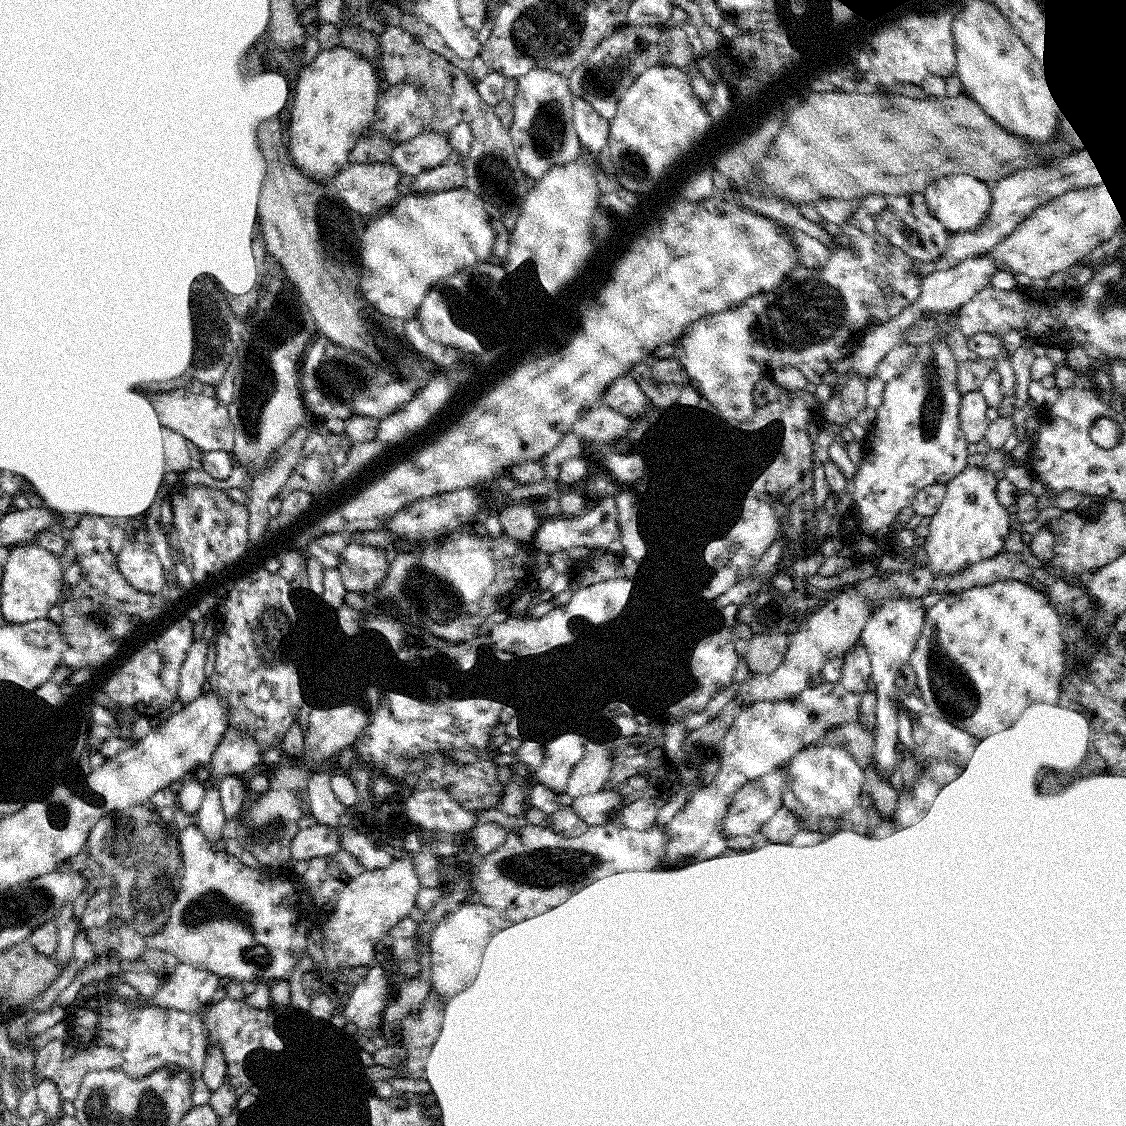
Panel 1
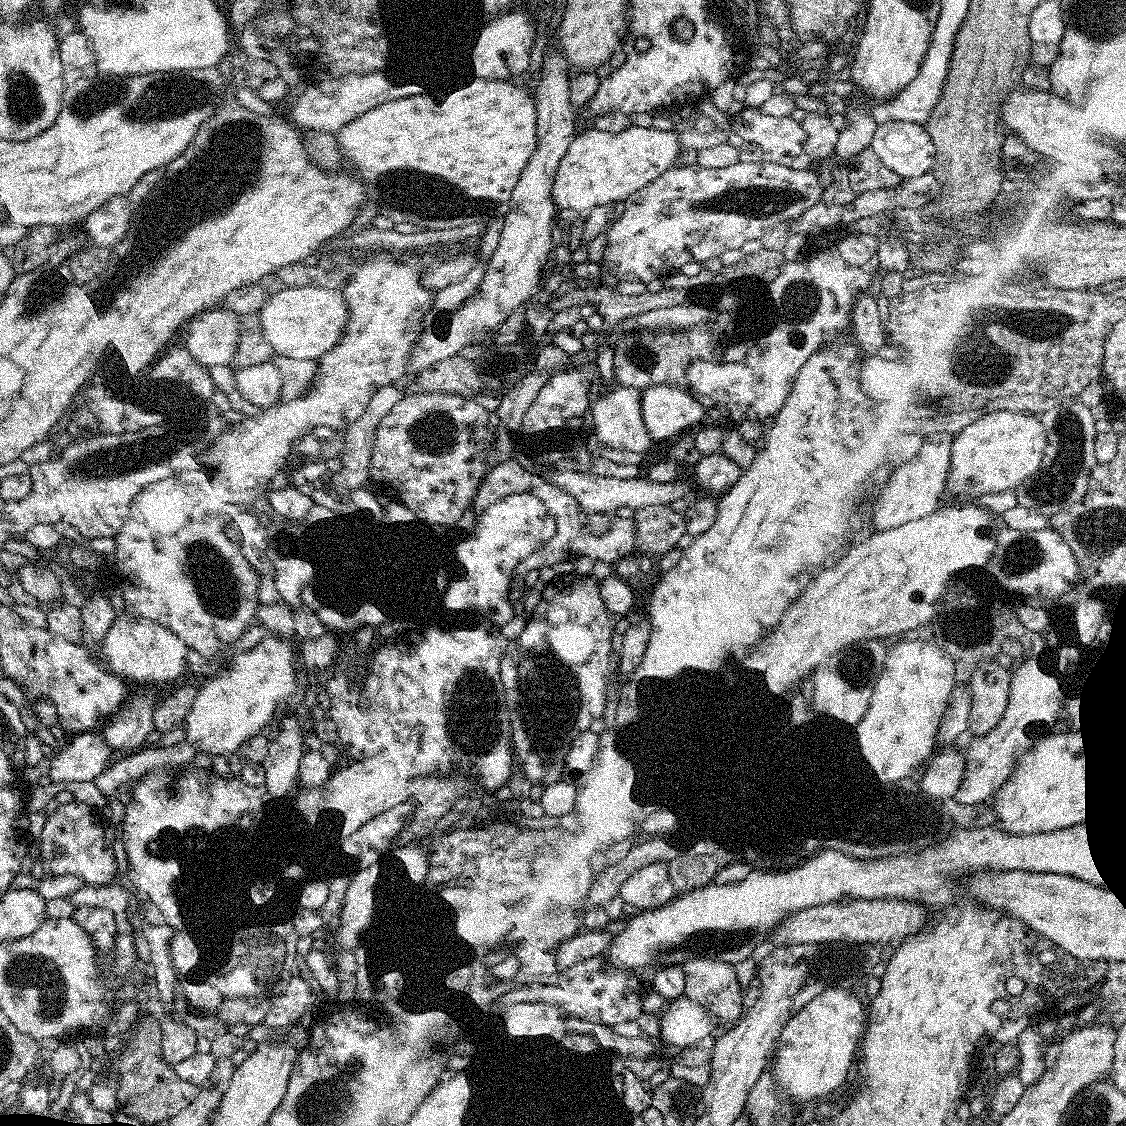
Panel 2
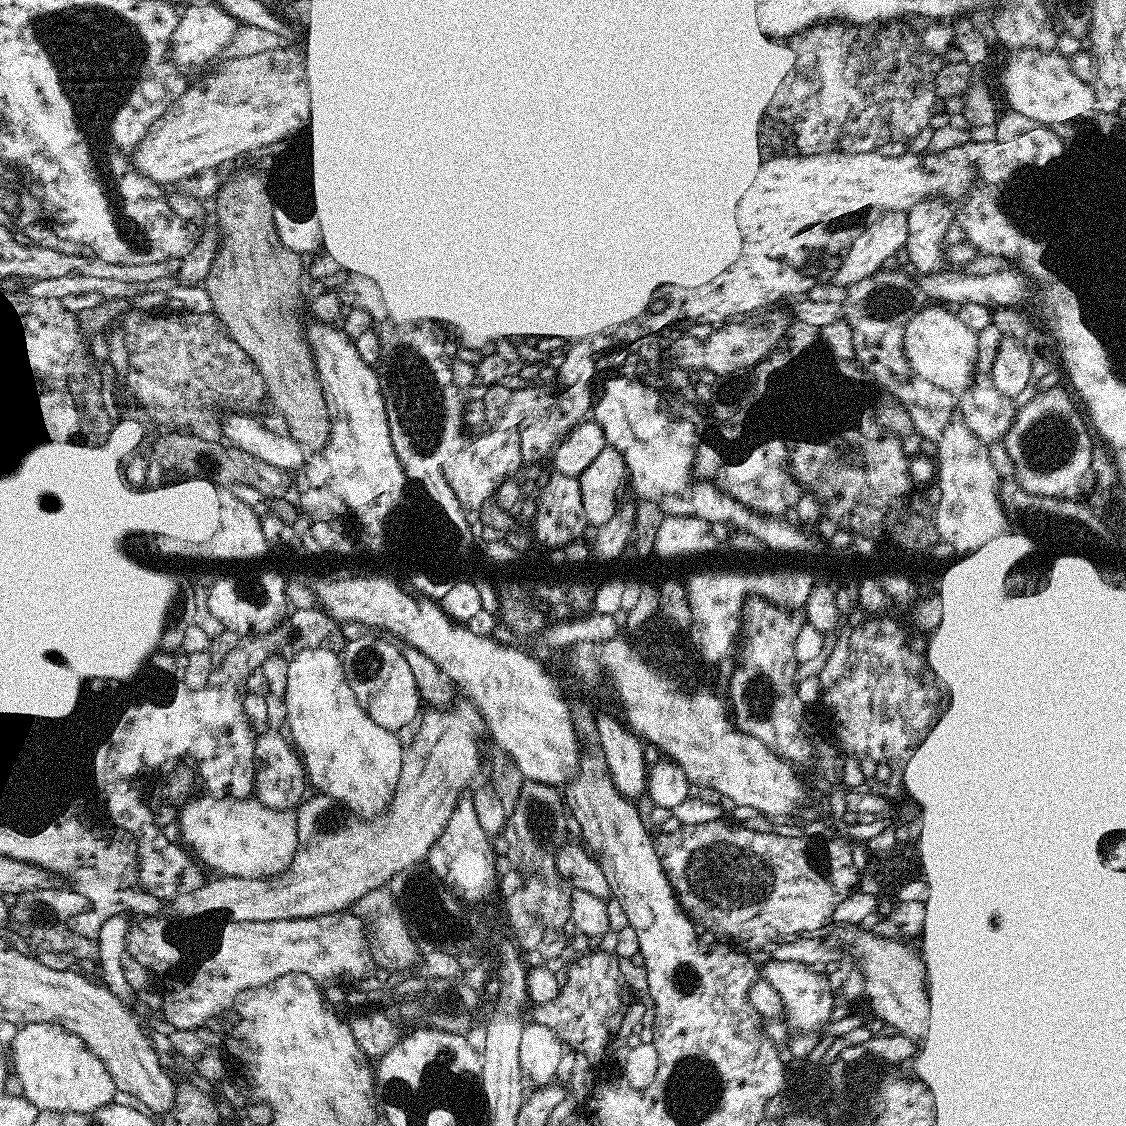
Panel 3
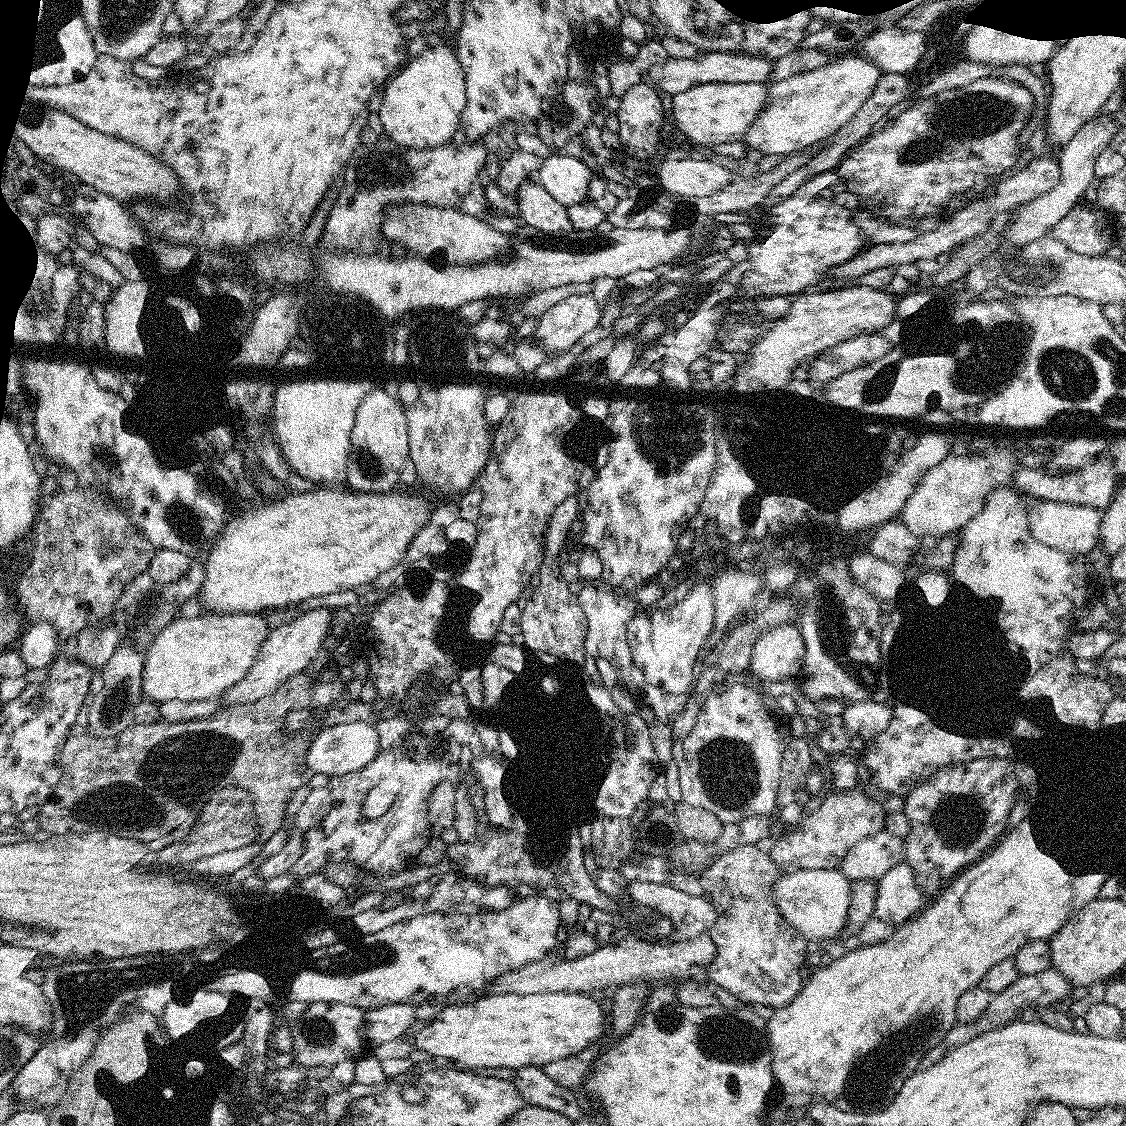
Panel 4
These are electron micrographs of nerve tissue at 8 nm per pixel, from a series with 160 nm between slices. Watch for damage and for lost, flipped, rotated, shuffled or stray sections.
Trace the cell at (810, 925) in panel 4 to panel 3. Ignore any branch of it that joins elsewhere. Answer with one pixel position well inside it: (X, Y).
(942, 348)

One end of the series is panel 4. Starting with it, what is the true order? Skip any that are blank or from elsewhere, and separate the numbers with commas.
4, 2, 1, 3

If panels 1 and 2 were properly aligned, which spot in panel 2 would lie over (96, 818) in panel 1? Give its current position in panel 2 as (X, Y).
(283, 1015)

